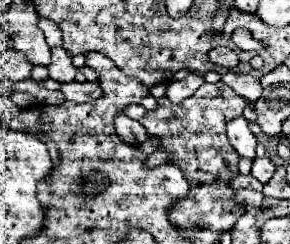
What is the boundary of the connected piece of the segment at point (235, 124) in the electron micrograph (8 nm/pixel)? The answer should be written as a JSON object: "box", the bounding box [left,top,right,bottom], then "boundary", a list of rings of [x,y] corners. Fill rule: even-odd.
{"box":[226,116,256,158],"boundary":[[[238,116],[226,124],[226,136],[234,150],[244,156],[244,158],[254,158],[256,156],[256,136],[248,130],[248,122]]]}

